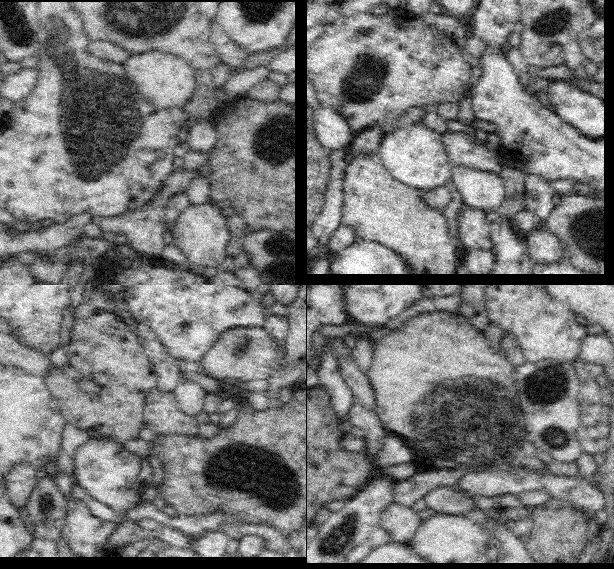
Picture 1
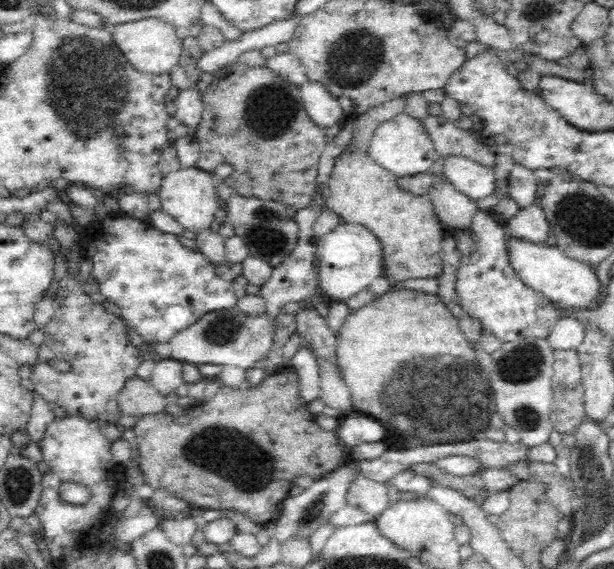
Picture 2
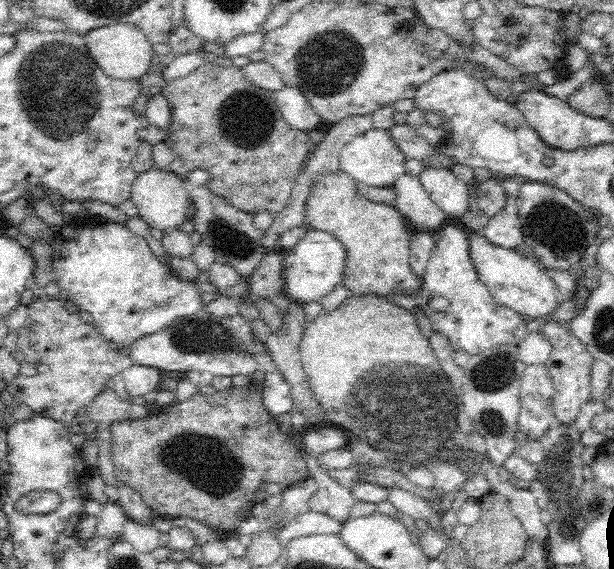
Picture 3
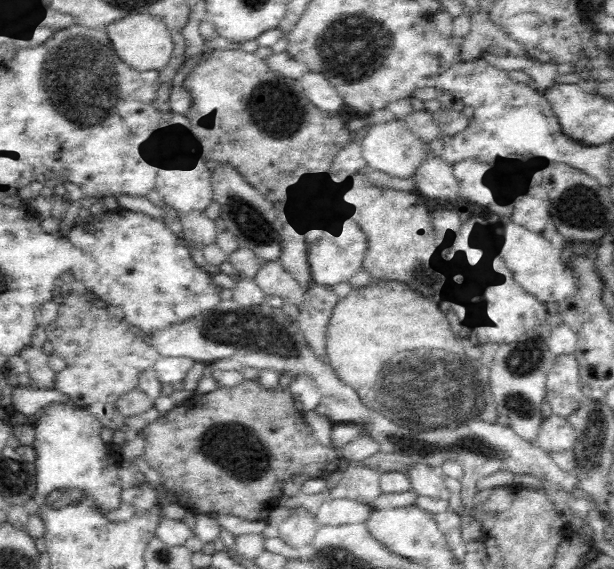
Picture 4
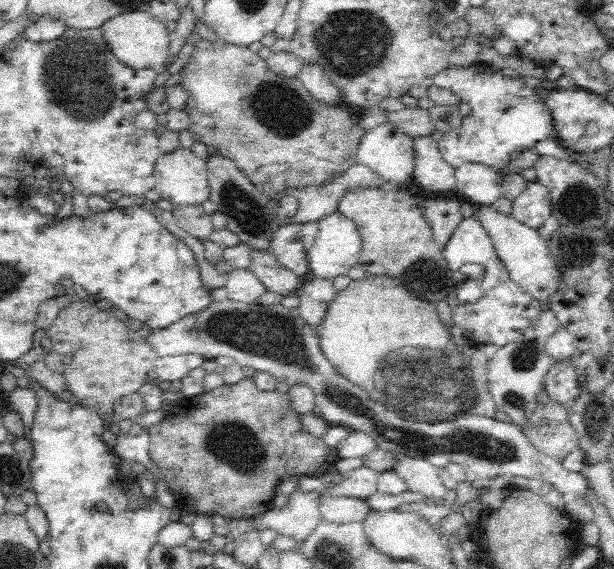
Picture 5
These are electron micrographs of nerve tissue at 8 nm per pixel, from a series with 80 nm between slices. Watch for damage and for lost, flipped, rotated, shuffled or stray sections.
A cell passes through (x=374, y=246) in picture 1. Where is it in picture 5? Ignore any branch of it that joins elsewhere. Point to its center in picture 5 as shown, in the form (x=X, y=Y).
(x=335, y=253)

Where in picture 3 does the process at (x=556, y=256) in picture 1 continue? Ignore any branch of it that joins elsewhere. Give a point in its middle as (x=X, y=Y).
(x=505, y=229)

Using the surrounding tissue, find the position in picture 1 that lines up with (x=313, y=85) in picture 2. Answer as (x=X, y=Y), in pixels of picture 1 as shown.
(x=324, y=101)

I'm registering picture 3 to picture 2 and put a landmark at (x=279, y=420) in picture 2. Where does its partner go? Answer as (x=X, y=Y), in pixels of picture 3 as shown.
(x=249, y=429)

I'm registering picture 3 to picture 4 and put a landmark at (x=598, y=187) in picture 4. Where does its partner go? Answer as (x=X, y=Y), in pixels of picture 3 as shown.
(x=571, y=200)

